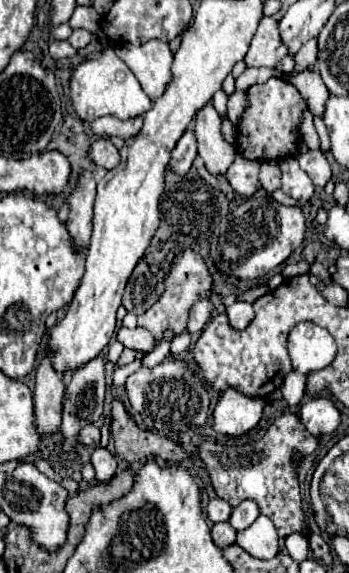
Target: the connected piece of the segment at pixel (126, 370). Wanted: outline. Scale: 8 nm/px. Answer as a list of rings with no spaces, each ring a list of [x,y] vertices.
[[[138,356],[138,358],[136,358],[132,364],[126,364],[126,366],[118,368],[118,370],[114,372],[114,376],[112,376],[112,382],[114,382],[114,386],[116,386],[116,388],[124,386],[126,378],[128,378],[132,372],[136,372],[140,366],[142,366],[142,356]]]

